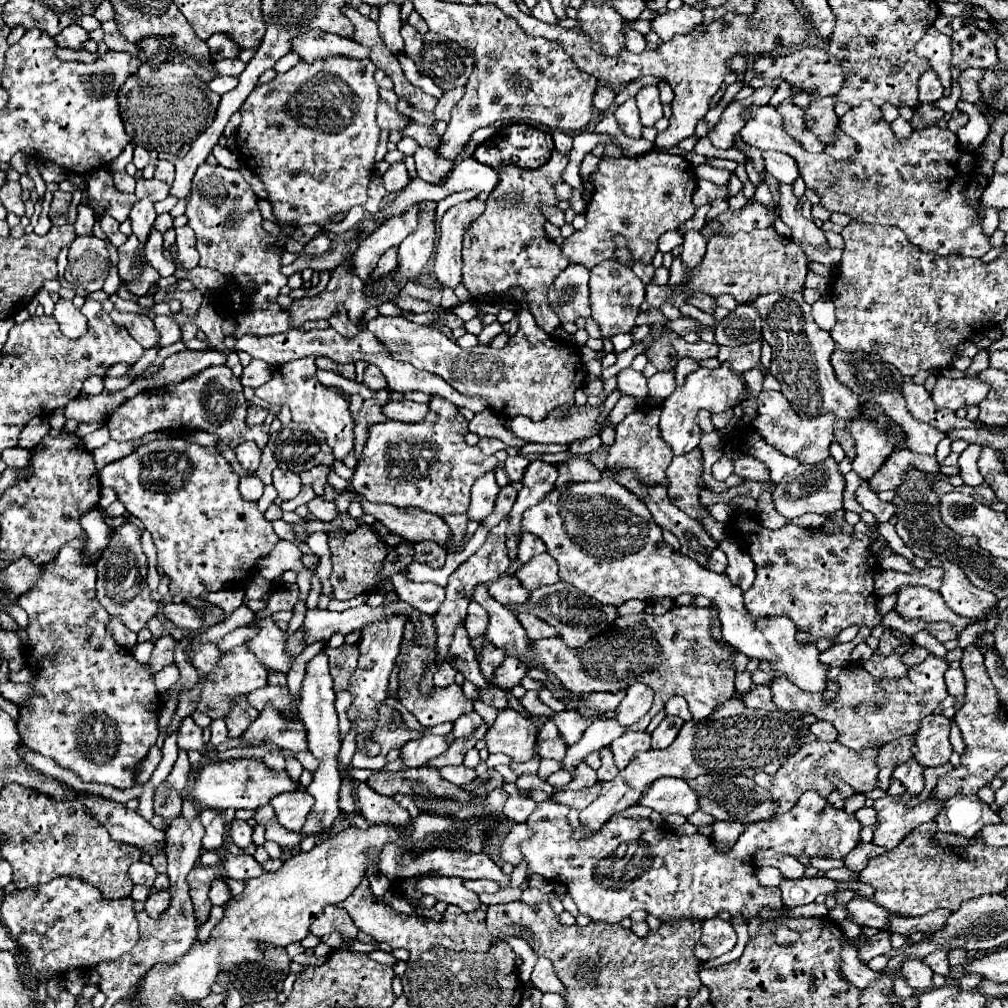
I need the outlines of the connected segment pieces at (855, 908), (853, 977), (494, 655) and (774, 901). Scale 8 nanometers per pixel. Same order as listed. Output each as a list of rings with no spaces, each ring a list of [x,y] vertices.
[[[861,896],[853,898],[851,902],[845,904],[845,908],[847,908],[847,918],[853,920],[861,928],[873,926],[873,928],[881,930],[881,928],[885,928],[887,920],[889,920],[889,912],[869,898],[861,898]]]
[[[849,940],[849,942],[845,942],[841,946],[839,970],[841,970],[843,978],[849,980],[849,984],[853,984],[859,990],[867,988],[873,980],[879,978],[879,972],[871,970],[867,964],[859,962],[859,958],[855,956],[855,944],[853,944],[853,940]]]
[[[485,642],[483,650],[481,650],[481,660],[479,660],[479,666],[481,666],[481,674],[483,678],[487,680],[487,684],[493,684],[495,686],[495,670],[499,668],[504,661],[506,655],[503,650],[495,648],[493,644]]]
[[[805,792],[797,806],[785,814],[777,814],[771,820],[749,824],[741,834],[739,842],[729,852],[717,852],[707,836],[699,832],[693,836],[679,836],[661,828],[655,828],[651,820],[635,820],[615,816],[605,824],[605,828],[587,838],[573,840],[571,826],[567,822],[567,808],[563,804],[555,804],[553,800],[539,802],[535,812],[529,816],[527,826],[533,830],[533,836],[521,844],[523,862],[527,864],[527,880],[519,886],[527,888],[527,882],[533,874],[539,874],[547,880],[563,882],[569,890],[569,896],[575,900],[581,914],[591,916],[595,922],[621,922],[633,910],[647,910],[661,922],[677,920],[677,918],[695,918],[707,920],[717,916],[719,912],[729,912],[731,918],[745,918],[751,922],[757,918],[762,908],[777,909],[783,906],[781,890],[778,887],[761,886],[757,878],[753,878],[753,854],[761,848],[777,848],[781,854],[791,856],[807,856],[807,858],[845,858],[859,842],[861,824],[855,816],[849,816],[845,810],[835,810],[821,798],[817,792]]]

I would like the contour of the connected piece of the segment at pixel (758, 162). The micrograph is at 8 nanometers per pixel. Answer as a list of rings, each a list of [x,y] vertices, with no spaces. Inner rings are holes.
[[[735,142],[731,144],[731,148],[735,148],[735,150],[739,150],[739,152],[743,154],[743,156],[747,156],[747,158],[751,158],[751,162],[755,164],[755,170],[757,170],[757,174],[759,174],[761,182],[763,182],[764,181],[763,174],[765,172],[765,168],[764,168],[764,162],[762,158],[762,152],[757,148],[749,148],[747,144],[743,144],[743,146],[739,148],[739,146],[735,144]]]

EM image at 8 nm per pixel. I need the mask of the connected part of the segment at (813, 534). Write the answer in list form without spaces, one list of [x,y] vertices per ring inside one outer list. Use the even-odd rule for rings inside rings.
[[[739,514],[735,520],[737,530],[735,540],[739,540],[745,550],[749,552],[755,564],[755,584],[749,592],[743,594],[745,608],[755,616],[787,616],[793,620],[799,632],[809,632],[809,640],[803,644],[813,644],[819,638],[827,638],[837,642],[841,630],[849,626],[869,626],[875,628],[881,624],[881,614],[877,612],[877,596],[873,594],[873,566],[877,566],[877,558],[869,552],[869,536],[863,532],[847,534],[823,534],[821,530],[803,530],[799,526],[785,526],[781,530],[767,530],[761,526],[757,516],[753,514]]]

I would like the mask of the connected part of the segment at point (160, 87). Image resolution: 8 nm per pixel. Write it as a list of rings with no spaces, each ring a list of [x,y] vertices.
[[[165,64],[159,70],[141,66],[119,92],[119,106],[127,134],[135,146],[167,154],[179,154],[183,144],[191,144],[209,124],[217,112],[219,94],[207,88],[193,68],[187,64]]]

